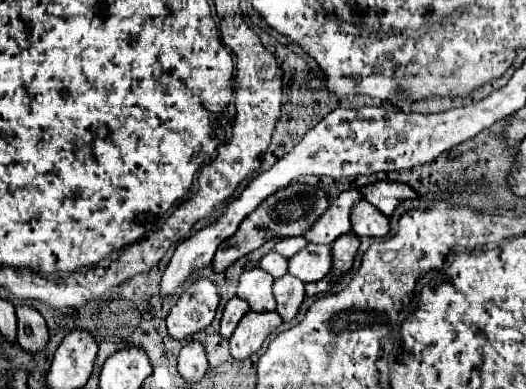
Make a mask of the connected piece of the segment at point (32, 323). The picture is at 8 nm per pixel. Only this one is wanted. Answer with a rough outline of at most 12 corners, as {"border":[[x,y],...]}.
{"border":[[16,306],[18,342],[28,352],[48,344],[48,328],[32,306]]}

